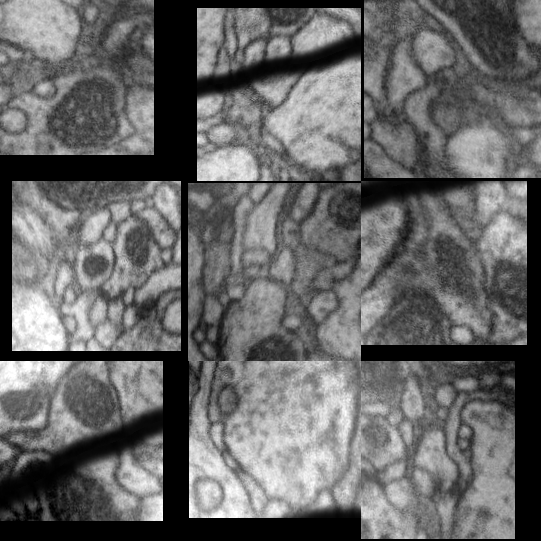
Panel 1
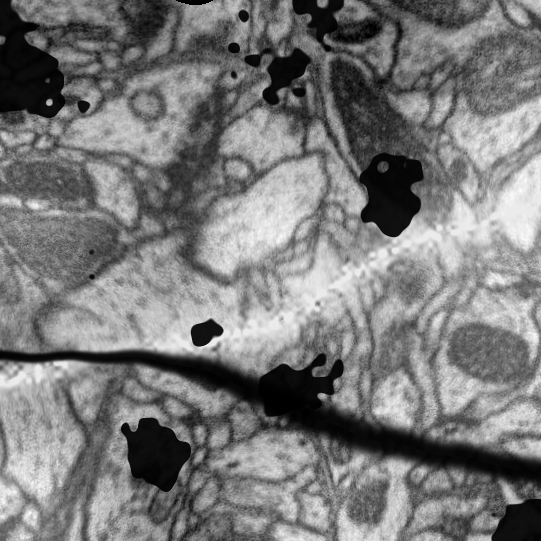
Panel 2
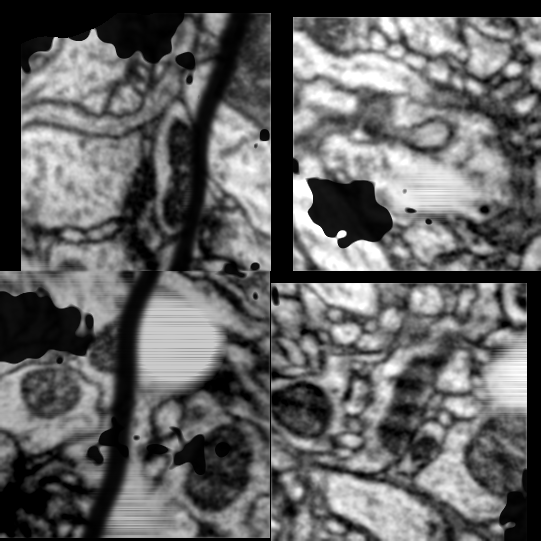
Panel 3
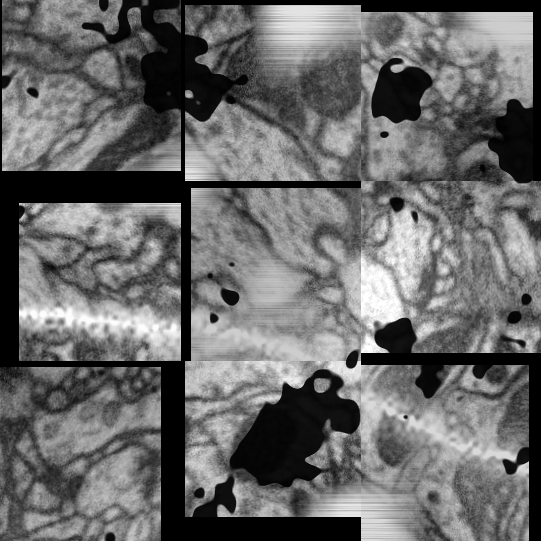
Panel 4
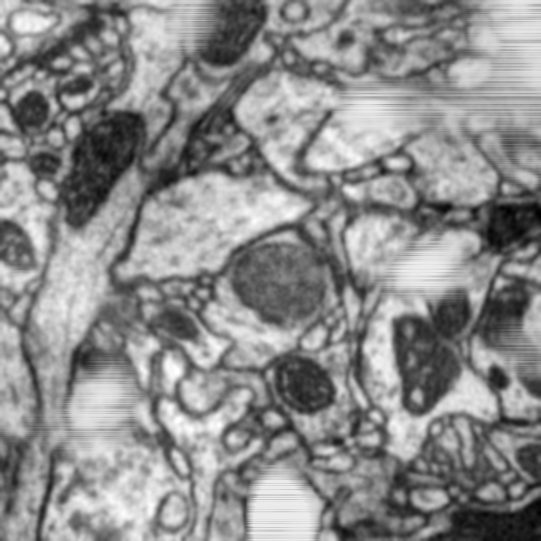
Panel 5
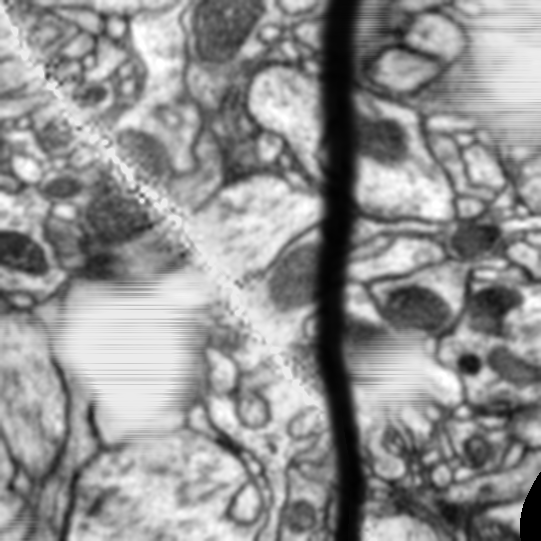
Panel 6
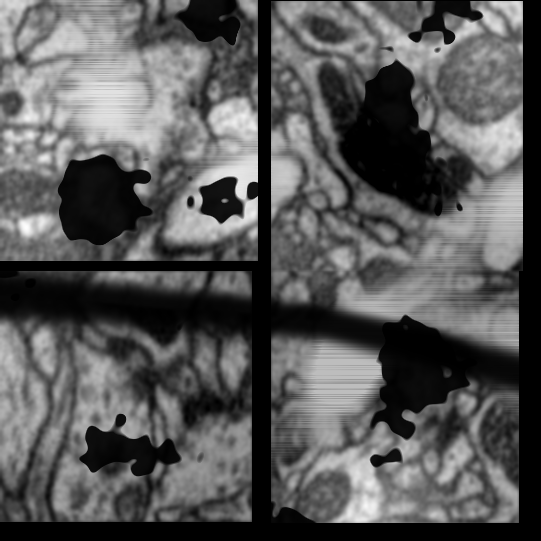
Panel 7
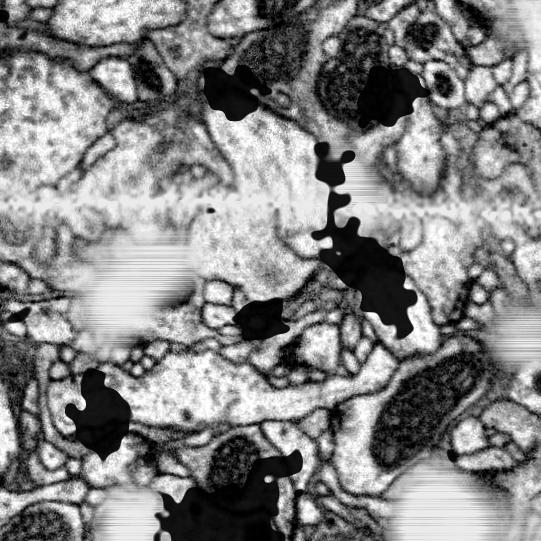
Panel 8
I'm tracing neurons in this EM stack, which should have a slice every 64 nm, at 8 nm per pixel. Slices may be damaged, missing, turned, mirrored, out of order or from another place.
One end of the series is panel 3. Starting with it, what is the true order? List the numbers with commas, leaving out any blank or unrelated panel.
3, 7, 2, 4, 8, 1, 6, 5

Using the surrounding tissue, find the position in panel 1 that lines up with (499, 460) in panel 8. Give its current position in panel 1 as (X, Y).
(414, 76)

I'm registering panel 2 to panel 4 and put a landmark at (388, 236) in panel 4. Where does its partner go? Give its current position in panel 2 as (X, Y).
(246, 160)

